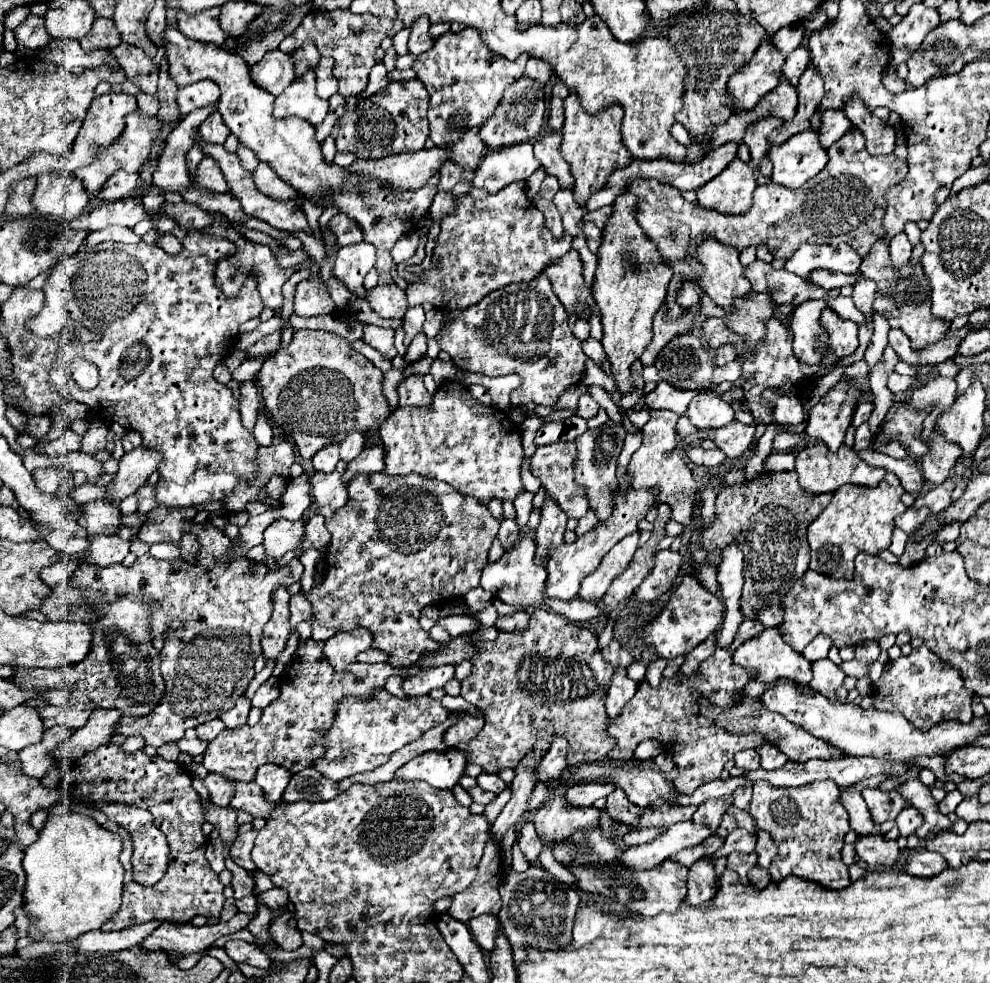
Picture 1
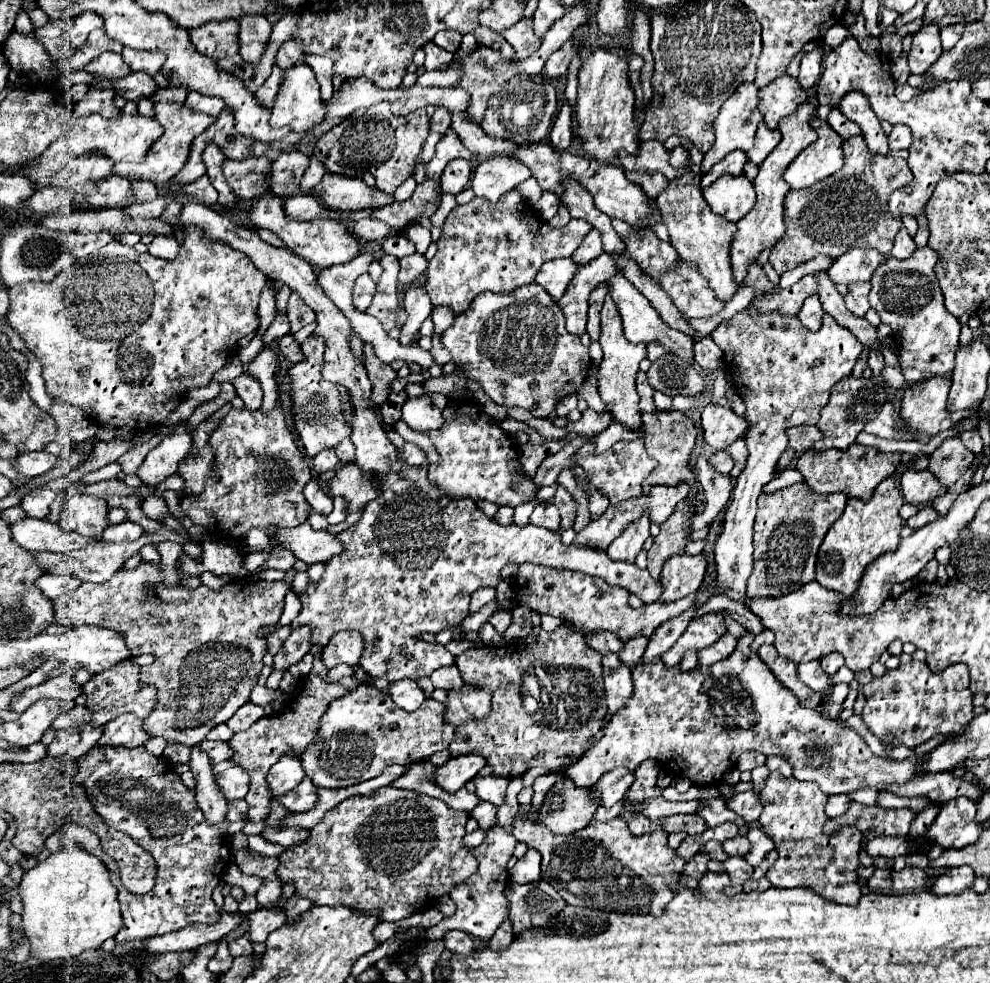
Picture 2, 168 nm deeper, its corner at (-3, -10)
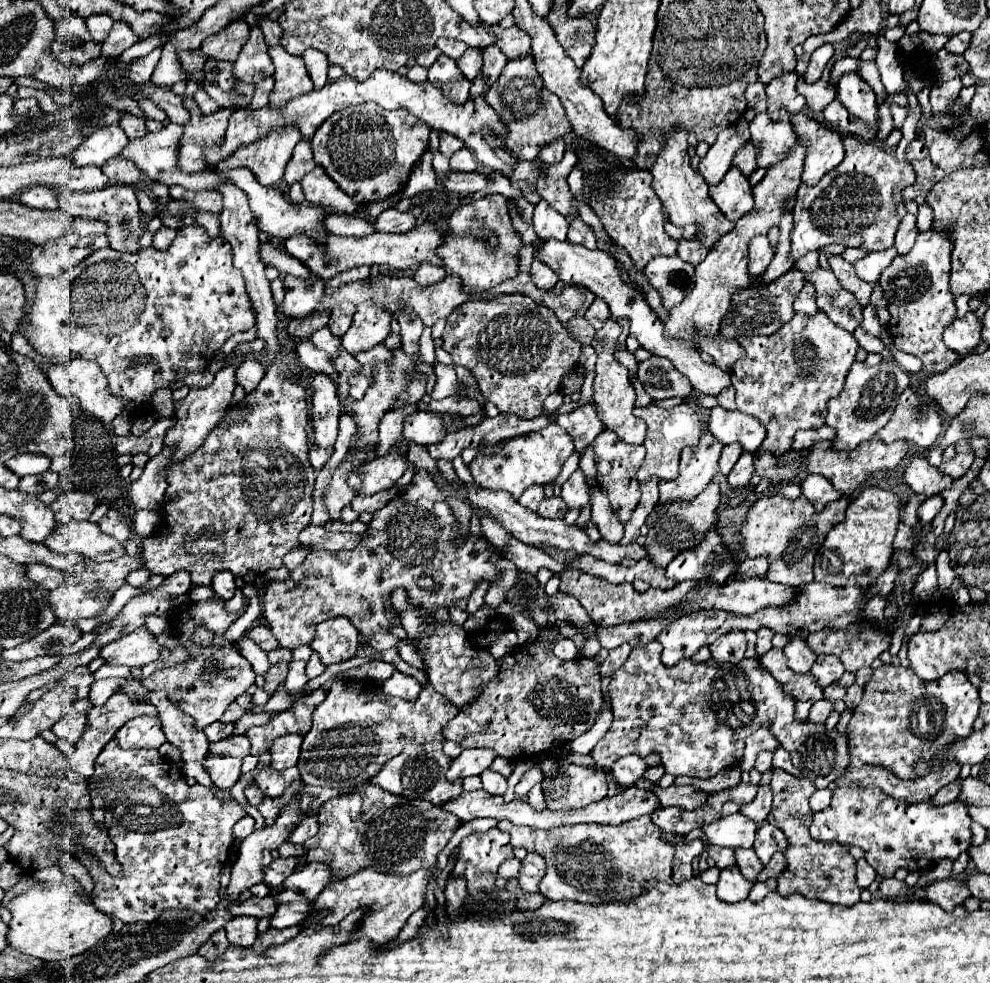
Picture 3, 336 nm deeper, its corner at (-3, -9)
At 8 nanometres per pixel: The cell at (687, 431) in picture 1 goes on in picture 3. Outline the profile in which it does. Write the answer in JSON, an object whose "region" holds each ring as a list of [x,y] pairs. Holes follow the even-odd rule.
{"region":[[[744,452],[736,462],[736,466],[732,468],[732,472],[728,474],[728,484],[732,488],[746,488],[752,478],[752,472],[754,472],[754,456],[750,452]]]}

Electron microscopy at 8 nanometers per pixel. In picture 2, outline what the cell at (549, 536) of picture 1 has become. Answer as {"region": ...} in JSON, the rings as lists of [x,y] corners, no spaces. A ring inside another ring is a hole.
{"region":[[[562,485],[554,493],[554,505],[558,507],[560,517],[562,517],[558,533],[564,529],[570,529],[574,525],[574,517],[576,517],[576,501],[572,499],[572,495]]]}

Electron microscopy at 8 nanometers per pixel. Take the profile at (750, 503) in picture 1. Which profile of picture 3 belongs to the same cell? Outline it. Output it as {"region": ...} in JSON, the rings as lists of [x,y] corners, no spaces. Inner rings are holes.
{"region":[[[768,496],[756,500],[750,508],[746,522],[742,526],[742,546],[748,558],[770,556],[770,568],[766,578],[770,582],[778,582],[782,586],[796,588],[800,584],[812,582],[812,564],[818,548],[822,546],[826,532],[844,520],[848,500],[840,498],[824,506],[822,512],[816,512],[814,504],[804,496],[796,500],[788,500],[784,496]]]}

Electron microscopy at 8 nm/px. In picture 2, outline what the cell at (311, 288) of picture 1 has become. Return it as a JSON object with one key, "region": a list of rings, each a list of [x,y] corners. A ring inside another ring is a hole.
{"region":[[[292,293],[288,299],[288,311],[286,311],[290,325],[292,325],[292,333],[296,333],[298,329],[302,329],[308,323],[314,323],[314,311],[310,311],[310,307],[306,307],[306,303],[302,303],[298,293]]]}

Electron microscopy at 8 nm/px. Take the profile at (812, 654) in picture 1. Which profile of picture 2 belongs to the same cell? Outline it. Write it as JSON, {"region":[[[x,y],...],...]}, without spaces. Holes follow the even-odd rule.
{"region":[[[830,653],[830,655],[824,655],[824,657],[820,659],[820,665],[822,665],[822,669],[824,669],[826,673],[834,675],[834,673],[844,665],[844,659],[842,659],[842,655],[838,655],[838,653]]]}

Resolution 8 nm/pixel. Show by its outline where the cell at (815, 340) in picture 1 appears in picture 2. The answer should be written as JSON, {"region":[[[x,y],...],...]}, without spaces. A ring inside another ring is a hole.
{"region":[[[816,295],[808,297],[798,313],[798,319],[802,321],[802,325],[810,331],[818,331],[822,327],[822,315],[824,315],[824,309],[820,305],[820,299]]]}

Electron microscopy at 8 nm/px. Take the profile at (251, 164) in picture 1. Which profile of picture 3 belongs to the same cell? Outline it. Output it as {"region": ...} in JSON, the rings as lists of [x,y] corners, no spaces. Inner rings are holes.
{"region":[[[302,140],[296,144],[296,150],[286,166],[286,174],[284,174],[284,182],[290,186],[294,182],[300,182],[302,176],[306,176],[312,168],[314,168],[314,160],[312,160],[312,150],[310,150],[310,142]]]}

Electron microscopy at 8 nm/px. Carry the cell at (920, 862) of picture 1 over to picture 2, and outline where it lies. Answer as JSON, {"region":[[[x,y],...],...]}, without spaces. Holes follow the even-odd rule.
{"region":[[[952,867],[944,875],[936,877],[932,881],[932,893],[936,895],[948,895],[948,893],[960,893],[966,887],[972,887],[974,883],[974,873],[970,867]]]}

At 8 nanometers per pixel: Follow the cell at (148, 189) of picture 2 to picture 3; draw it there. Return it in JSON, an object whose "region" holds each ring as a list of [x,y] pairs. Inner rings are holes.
{"region":[[[114,156],[110,158],[110,162],[106,162],[106,166],[102,168],[104,174],[110,178],[112,184],[128,184],[128,186],[136,186],[140,180],[140,170],[126,158],[122,156]]]}

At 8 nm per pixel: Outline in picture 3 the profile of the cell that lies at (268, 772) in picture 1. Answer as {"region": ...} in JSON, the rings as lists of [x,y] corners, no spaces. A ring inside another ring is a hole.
{"region":[[[288,734],[288,736],[276,738],[272,748],[270,748],[272,768],[284,770],[284,768],[296,766],[298,754],[300,754],[300,744],[302,744],[302,736],[300,734]]]}

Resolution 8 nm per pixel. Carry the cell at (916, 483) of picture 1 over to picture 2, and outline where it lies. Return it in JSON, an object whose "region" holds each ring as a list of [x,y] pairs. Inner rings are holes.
{"region":[[[906,471],[900,479],[900,487],[904,493],[904,499],[912,505],[928,505],[936,497],[946,493],[946,487],[928,471]]]}

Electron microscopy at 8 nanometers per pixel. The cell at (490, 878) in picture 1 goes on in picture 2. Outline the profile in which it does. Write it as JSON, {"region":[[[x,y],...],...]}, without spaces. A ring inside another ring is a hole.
{"region":[[[502,827],[488,829],[482,845],[478,845],[474,849],[474,855],[480,863],[478,871],[472,877],[468,877],[466,883],[462,883],[460,887],[450,891],[450,899],[456,903],[456,913],[452,917],[440,921],[432,929],[428,929],[426,931],[428,939],[440,939],[444,935],[444,931],[450,931],[450,929],[458,929],[458,931],[464,931],[464,933],[480,937],[480,939],[490,939],[494,935],[498,925],[508,919],[508,901],[504,897],[504,889],[508,883],[506,863],[512,857],[514,847],[516,847],[516,839],[510,833],[506,833]]]}

